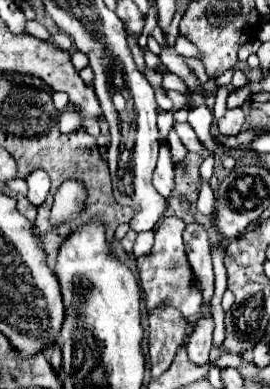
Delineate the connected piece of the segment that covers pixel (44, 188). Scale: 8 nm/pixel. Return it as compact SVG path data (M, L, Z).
M34 169L26 177L26 183L28 183L28 201L38 207L46 199L46 195L48 195L50 177L48 177L48 173L44 169Z

